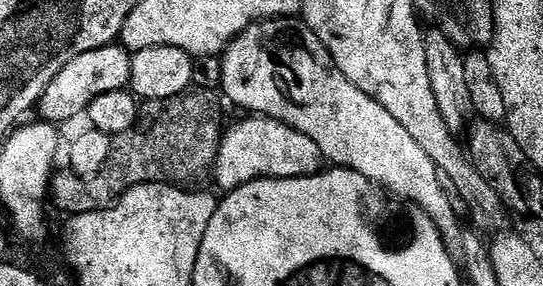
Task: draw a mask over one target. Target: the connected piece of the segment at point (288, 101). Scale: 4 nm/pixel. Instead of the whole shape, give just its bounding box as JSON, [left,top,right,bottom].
[219,17,461,240]

